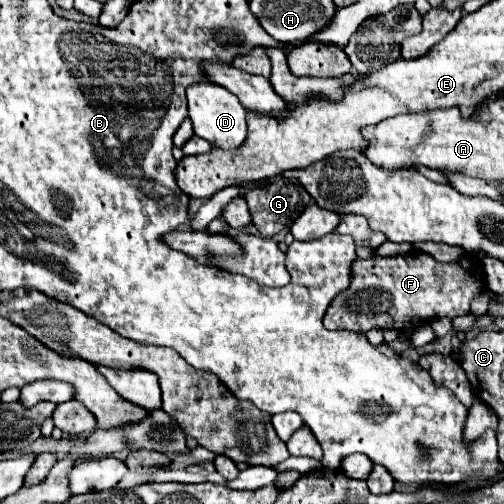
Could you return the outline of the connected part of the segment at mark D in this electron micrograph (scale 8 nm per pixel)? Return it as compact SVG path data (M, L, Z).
M203 82L193 84L193 88L187 88L187 100L189 100L189 118L193 122L193 130L199 138L205 138L213 146L221 150L233 150L239 148L247 138L247 110L241 106L239 98L235 98L229 90L225 90L219 84Z

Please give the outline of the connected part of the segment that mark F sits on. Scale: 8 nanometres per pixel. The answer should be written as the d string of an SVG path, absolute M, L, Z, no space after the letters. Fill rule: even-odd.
M413 250L391 258L355 260L349 288L333 298L323 324L329 330L351 330L357 334L365 334L371 328L407 332L435 318L469 314L473 298L485 290L485 280L475 256L467 254L463 258L459 262L439 262L431 254Z

